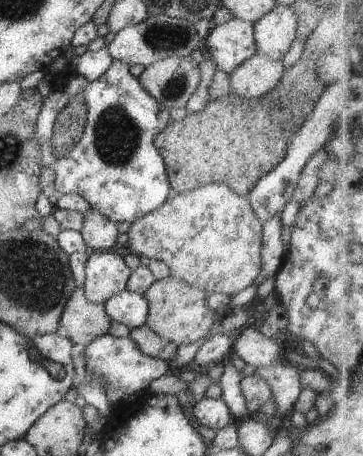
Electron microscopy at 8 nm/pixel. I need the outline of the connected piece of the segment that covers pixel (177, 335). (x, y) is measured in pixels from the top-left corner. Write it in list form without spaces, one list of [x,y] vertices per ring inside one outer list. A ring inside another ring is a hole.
[[[172,276],[156,280],[143,294],[148,302],[148,313],[144,324],[163,342],[175,343],[178,347],[205,338],[216,321],[216,313],[206,305],[209,294],[198,286],[175,280]]]

